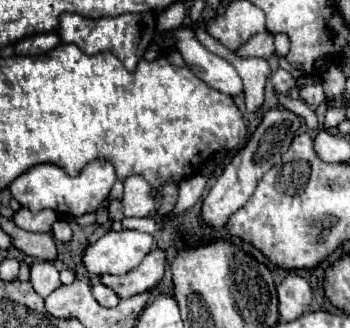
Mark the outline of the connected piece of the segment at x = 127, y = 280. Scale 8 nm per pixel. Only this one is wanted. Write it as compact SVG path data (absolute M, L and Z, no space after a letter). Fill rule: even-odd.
M155 248L131 272L121 274L121 276L107 274L107 276L101 276L101 282L109 286L119 298L131 298L135 294L141 294L157 286L165 274L165 264L167 264L167 252L161 248Z

